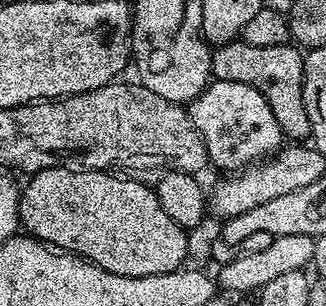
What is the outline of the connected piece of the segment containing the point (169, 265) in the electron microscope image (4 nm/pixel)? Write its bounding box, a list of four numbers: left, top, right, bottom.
[19,166,188,278]

